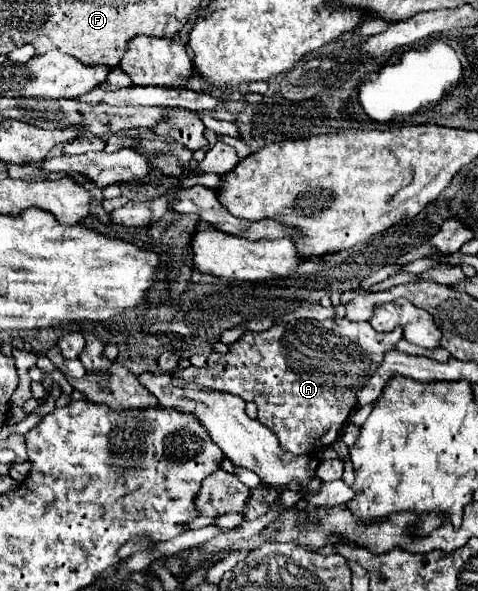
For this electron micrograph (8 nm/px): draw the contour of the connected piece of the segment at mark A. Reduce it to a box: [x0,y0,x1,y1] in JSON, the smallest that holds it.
[172,318,402,454]

